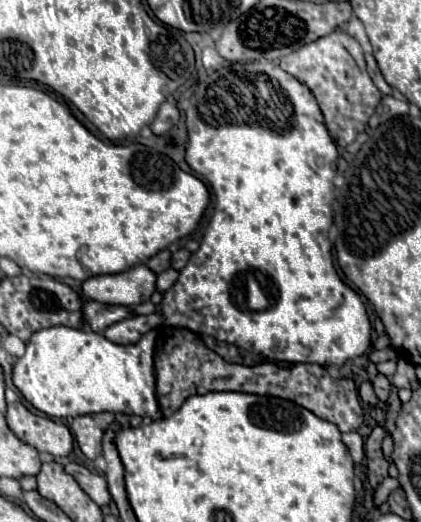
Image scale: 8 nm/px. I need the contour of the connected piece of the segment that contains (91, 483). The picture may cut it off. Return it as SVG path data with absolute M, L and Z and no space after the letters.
M65 460L65 470L75 476L75 480L79 482L79 486L89 494L89 498L97 504L97 506L107 506L111 502L111 494L107 488L107 480L105 476L93 474L89 472L85 466L79 466L75 462L67 462Z

